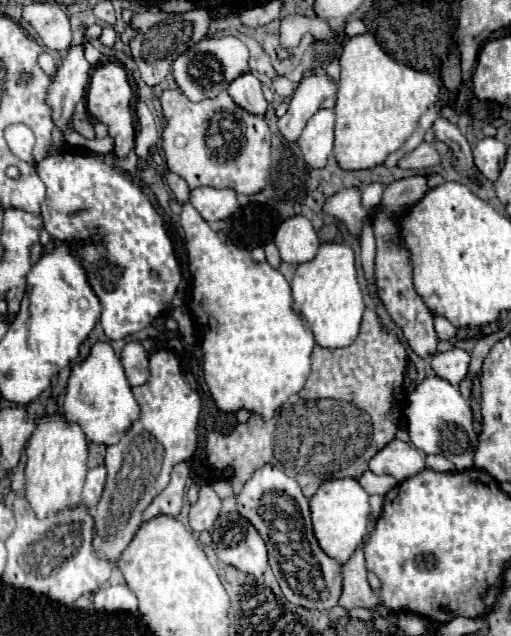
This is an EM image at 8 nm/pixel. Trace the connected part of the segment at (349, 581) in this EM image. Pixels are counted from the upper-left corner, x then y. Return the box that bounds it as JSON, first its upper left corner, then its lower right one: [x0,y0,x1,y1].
[340,546,382,608]

